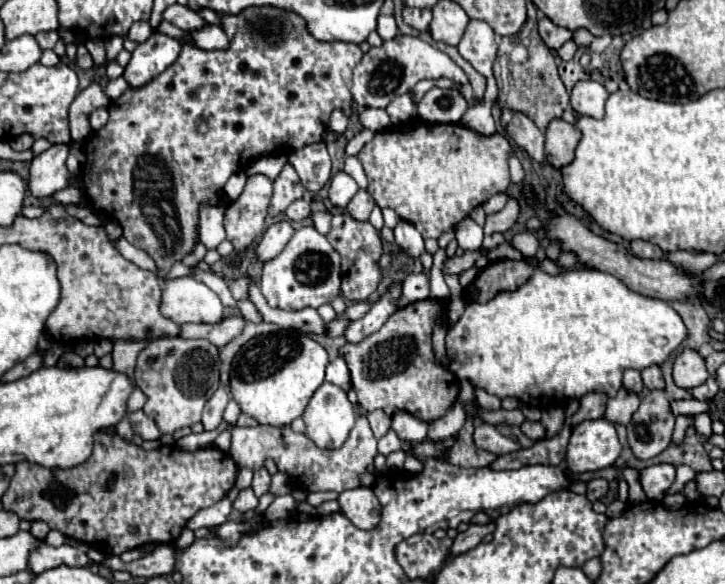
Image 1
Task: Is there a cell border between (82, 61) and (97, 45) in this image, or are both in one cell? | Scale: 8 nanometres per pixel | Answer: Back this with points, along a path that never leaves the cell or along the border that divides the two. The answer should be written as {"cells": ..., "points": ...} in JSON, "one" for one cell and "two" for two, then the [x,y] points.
{"cells":"two","points":[[83,43],[85,45],[85,48],[87,48],[89,54],[91,55],[92,61],[94,62],[94,68]]}

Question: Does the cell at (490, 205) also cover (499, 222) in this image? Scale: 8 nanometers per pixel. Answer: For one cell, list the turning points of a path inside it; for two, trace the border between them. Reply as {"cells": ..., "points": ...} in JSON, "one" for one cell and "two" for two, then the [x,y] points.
{"cells":"two","points":[[486,215],[494,214],[495,212],[499,212],[499,210],[502,210],[505,207],[505,204],[507,203],[508,197],[510,195]]}

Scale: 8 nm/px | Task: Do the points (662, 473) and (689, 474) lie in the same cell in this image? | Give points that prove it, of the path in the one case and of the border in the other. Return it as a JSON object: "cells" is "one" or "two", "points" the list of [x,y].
{"cells":"two","points":[[666,494],[666,492],[669,490],[669,488],[675,481],[676,467]]}

